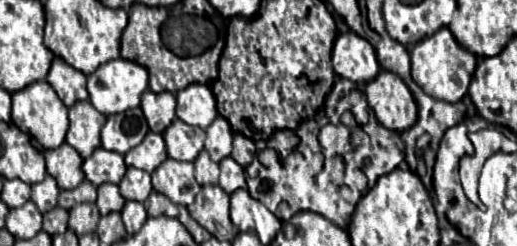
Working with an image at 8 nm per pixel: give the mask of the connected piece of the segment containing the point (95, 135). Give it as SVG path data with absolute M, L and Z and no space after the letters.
M77 101L69 109L69 145L77 149L81 157L89 157L99 145L99 131L105 125L101 115L89 101Z

